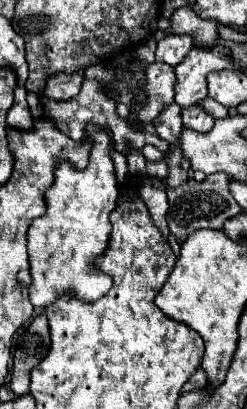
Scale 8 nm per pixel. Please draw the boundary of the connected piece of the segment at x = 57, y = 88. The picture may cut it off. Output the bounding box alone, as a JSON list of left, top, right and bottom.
[42,68,84,100]

